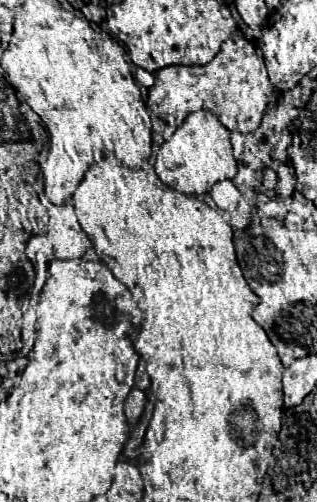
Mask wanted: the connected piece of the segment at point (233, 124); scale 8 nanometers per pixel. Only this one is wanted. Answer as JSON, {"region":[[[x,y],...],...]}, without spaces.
{"region":[[[241,36],[229,38],[211,62],[199,66],[165,66],[155,72],[155,84],[149,88],[149,110],[169,126],[183,124],[185,116],[195,110],[211,110],[229,132],[247,134],[263,118],[263,110],[273,98],[273,84],[263,66],[255,44]]]}

